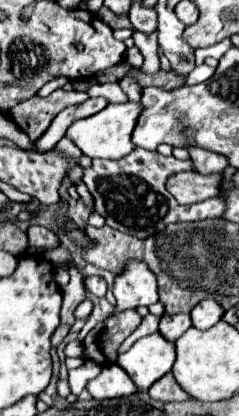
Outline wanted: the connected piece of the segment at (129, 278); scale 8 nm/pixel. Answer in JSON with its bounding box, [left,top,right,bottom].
[113,260,159,312]

